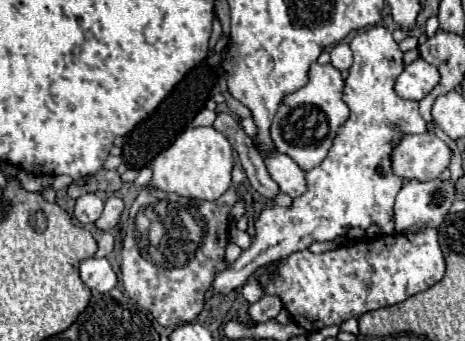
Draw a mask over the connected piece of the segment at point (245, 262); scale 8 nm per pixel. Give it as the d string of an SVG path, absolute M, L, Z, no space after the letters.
M372 26L358 32L350 40L354 52L354 64L346 78L344 102L350 108L348 122L338 130L334 144L324 162L306 172L308 190L298 196L292 208L268 206L256 220L256 236L252 246L224 272L218 272L212 280L216 294L228 294L260 268L278 260L284 260L292 252L308 248L314 240L328 242L348 232L348 228L368 228L370 224L380 226L380 234L394 234L392 208L402 178L392 174L390 152L398 142L398 132L422 134L426 122L418 112L418 102L404 100L394 94L394 82L404 70L402 52L398 42L384 26Z

